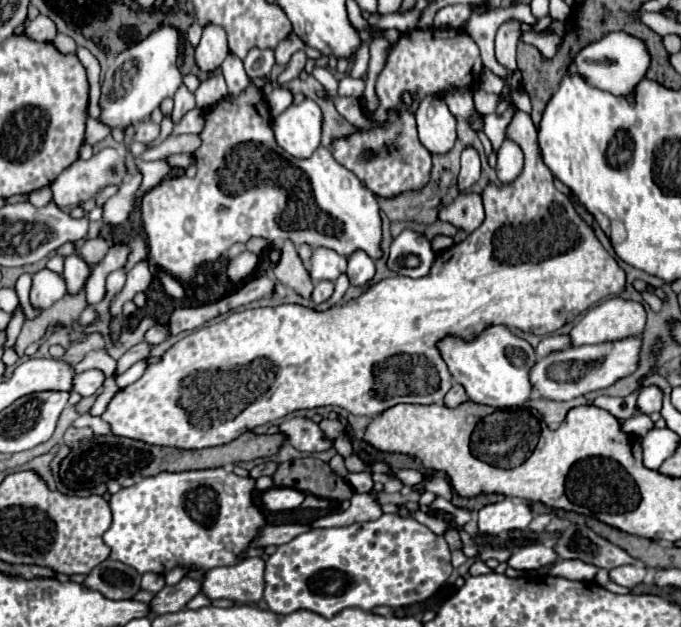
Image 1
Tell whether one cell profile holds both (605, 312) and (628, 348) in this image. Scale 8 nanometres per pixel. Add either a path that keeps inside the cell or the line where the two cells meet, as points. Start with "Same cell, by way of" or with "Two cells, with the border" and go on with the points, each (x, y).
Two cells, with the border (571, 346), (581, 347), (582, 345), (597, 345), (612, 341), (621, 341), (622, 339), (628, 339), (628, 337), (641, 336)

